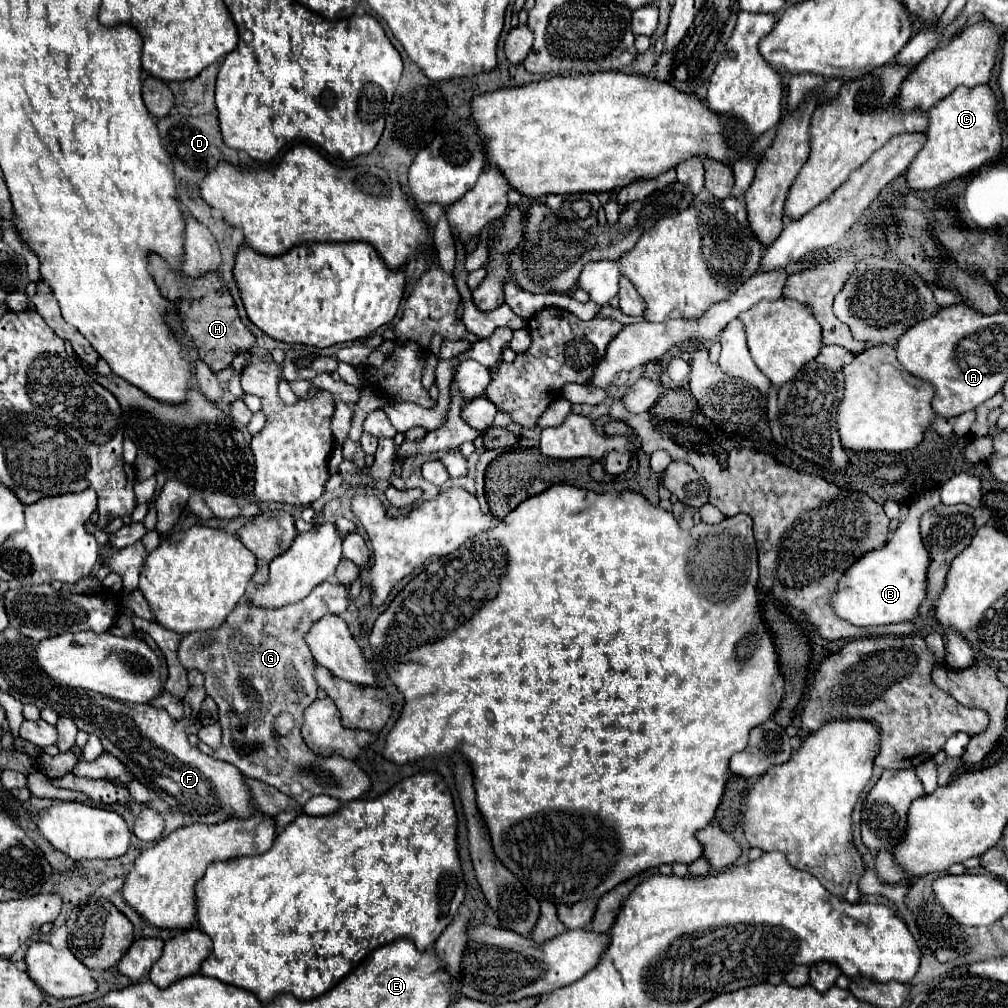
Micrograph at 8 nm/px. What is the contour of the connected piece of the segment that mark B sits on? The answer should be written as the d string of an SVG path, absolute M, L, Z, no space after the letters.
M939 488L921 492L911 504L903 524L893 532L883 548L865 552L857 562L853 562L843 576L839 578L833 594L831 608L833 612L855 624L855 626L875 626L875 624L893 624L907 622L917 616L917 608L925 598L925 572L929 566L929 554L921 544L919 518L941 504Z

